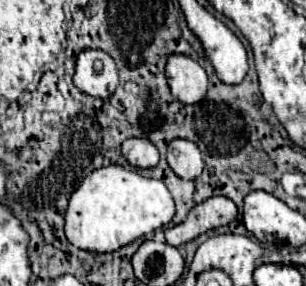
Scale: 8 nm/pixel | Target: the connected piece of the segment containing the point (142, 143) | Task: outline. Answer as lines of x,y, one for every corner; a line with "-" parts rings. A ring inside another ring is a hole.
147,138
125,140
123,142
123,156
135,168
153,168
159,162
159,152

